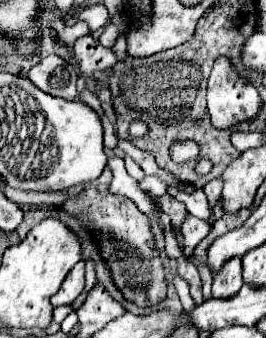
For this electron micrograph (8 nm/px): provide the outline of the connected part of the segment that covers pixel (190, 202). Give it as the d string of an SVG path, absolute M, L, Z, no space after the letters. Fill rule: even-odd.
M168 187L167 193L180 202L183 202L188 212L199 219L207 220L212 215L203 188L196 188L193 193L187 194L178 191L176 188Z

